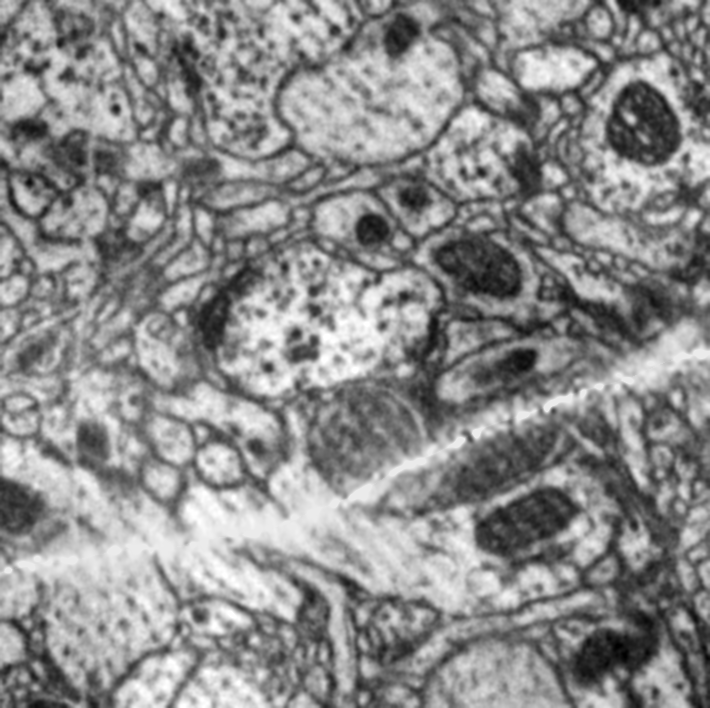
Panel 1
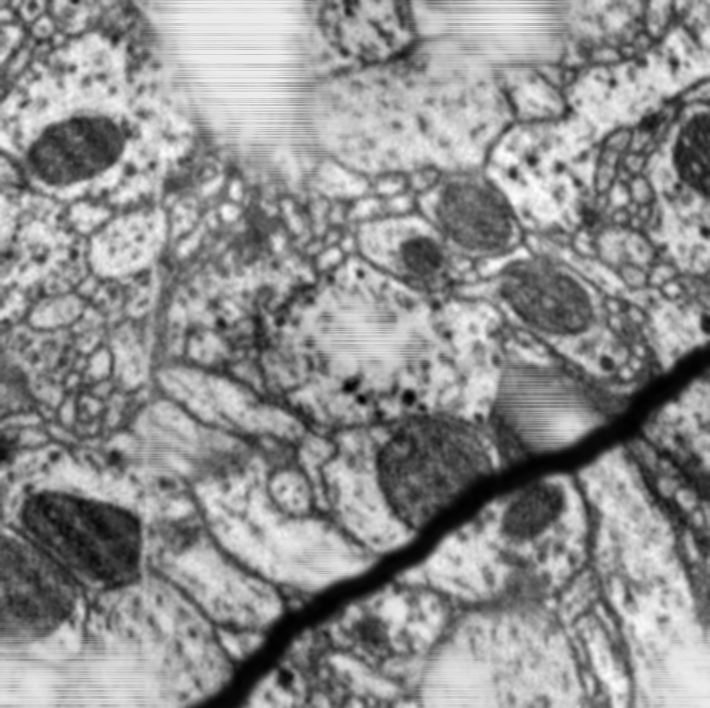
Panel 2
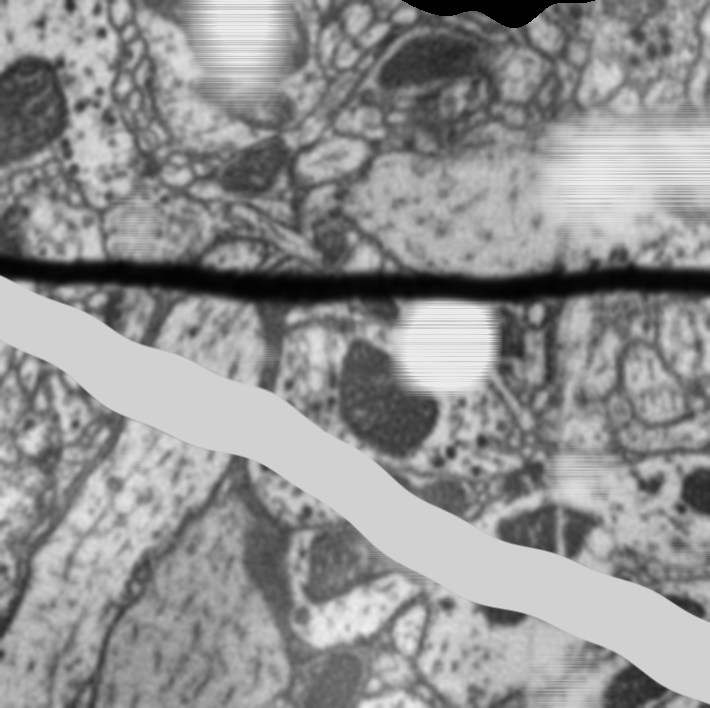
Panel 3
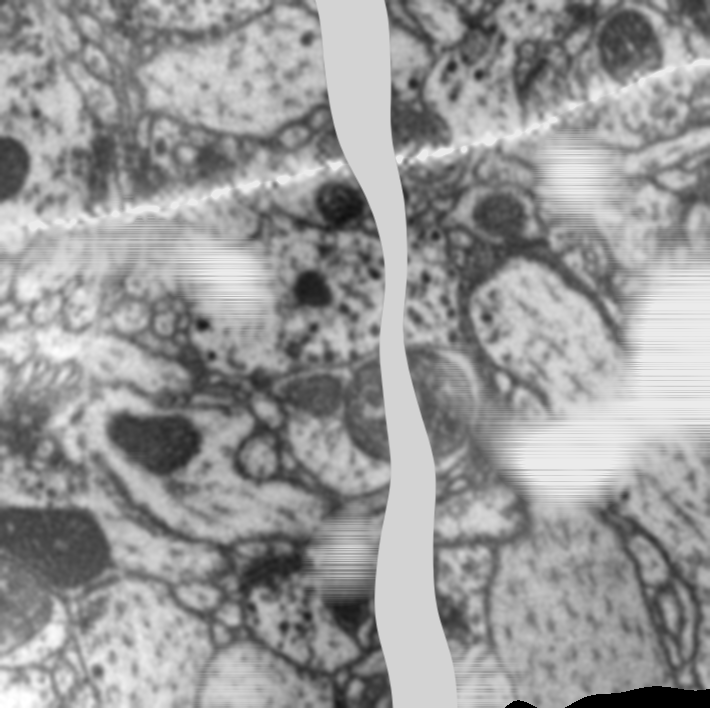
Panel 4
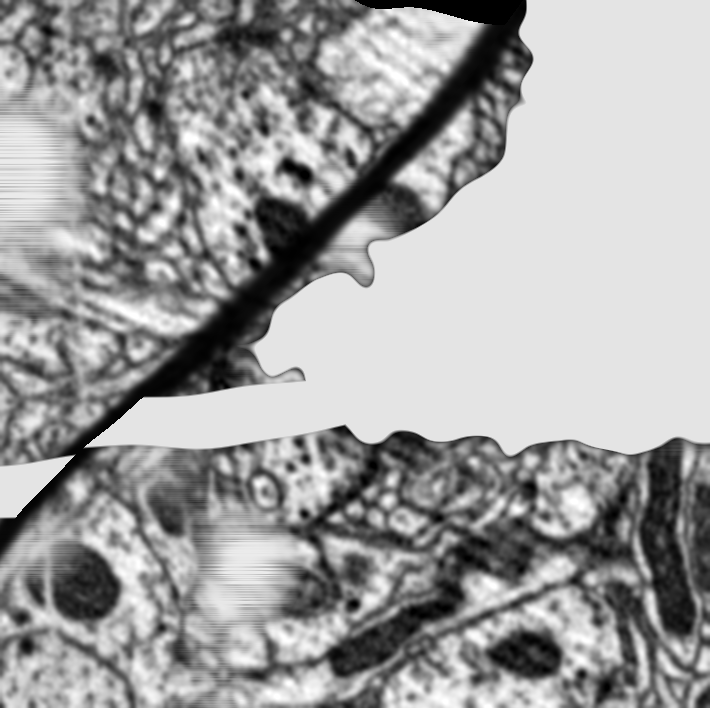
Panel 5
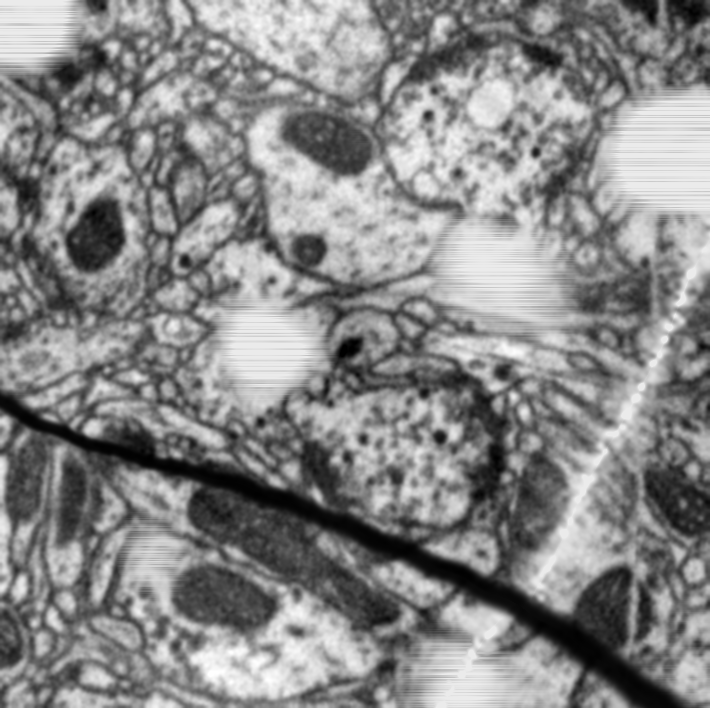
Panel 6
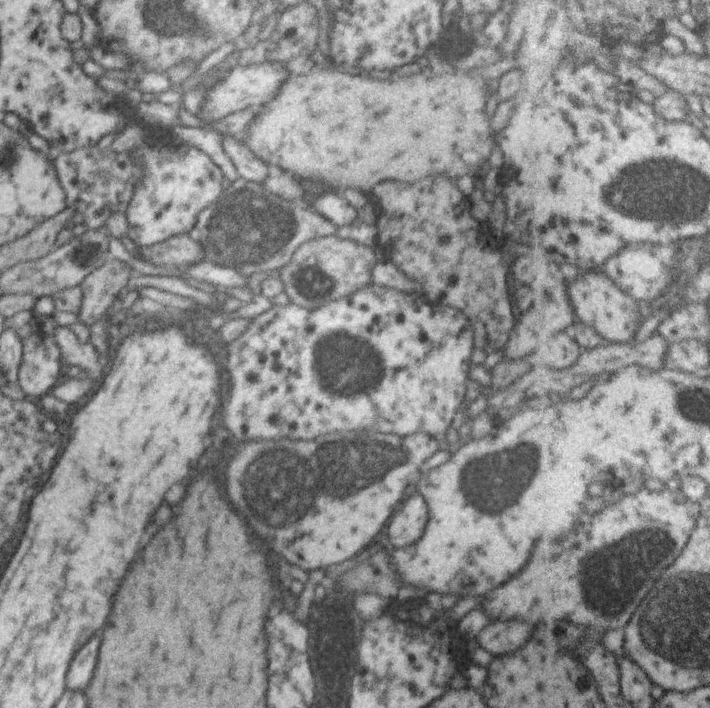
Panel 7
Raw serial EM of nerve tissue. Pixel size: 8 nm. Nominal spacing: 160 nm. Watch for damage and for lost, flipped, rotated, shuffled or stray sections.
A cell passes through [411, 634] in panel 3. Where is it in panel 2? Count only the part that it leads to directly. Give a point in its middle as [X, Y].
[291, 489]

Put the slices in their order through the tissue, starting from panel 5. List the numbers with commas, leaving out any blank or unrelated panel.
5, 6, 1, 2, 4, 7, 3

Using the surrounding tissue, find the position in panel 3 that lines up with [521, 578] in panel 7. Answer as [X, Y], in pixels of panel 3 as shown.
[501, 701]

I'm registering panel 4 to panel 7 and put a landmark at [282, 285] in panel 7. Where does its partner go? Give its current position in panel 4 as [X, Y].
[350, 207]

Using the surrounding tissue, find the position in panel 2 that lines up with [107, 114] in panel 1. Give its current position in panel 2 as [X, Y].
[174, 126]

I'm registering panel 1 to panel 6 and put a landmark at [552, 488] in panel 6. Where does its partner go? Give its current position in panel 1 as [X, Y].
[177, 351]

